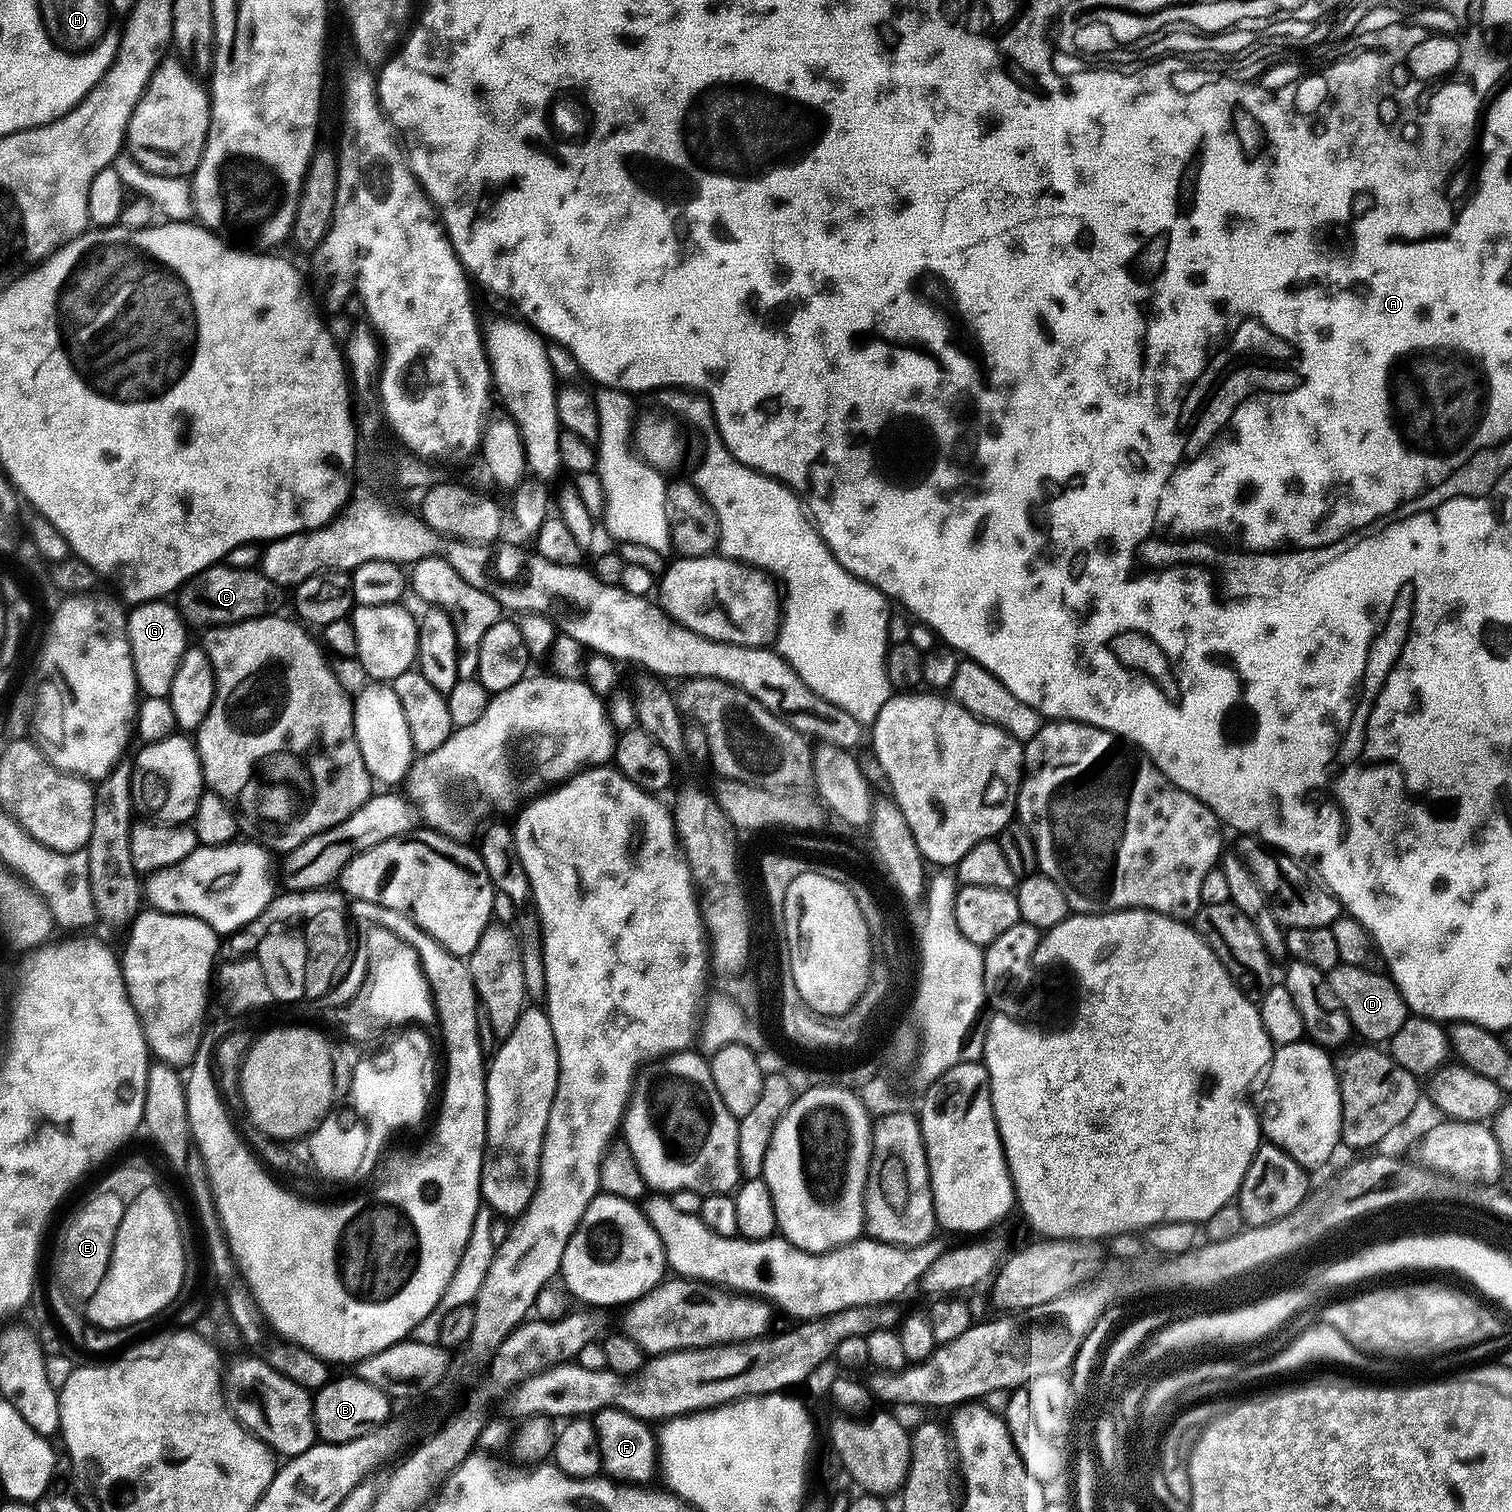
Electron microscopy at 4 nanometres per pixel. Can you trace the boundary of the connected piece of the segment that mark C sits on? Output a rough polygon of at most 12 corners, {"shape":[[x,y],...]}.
{"shape":[[211,564],[178,589],[189,625],[276,614],[285,589],[253,568]]}

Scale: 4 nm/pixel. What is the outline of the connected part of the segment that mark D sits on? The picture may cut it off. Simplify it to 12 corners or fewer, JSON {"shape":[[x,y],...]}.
{"shape":[[1340,964],[1326,979],[1368,1042],[1389,1042],[1410,1017],[1387,975]]}

